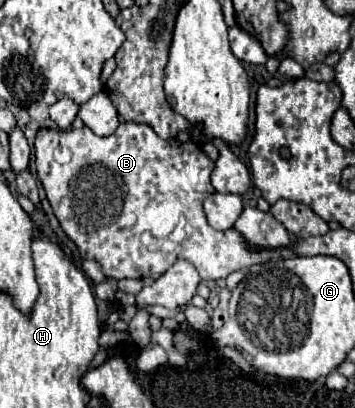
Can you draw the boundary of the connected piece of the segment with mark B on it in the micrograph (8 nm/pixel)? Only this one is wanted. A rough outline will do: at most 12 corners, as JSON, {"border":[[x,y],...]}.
{"border":[[122,122],[40,128],[38,178],[108,278],[184,258],[210,282],[250,252],[202,202],[198,142]]}

